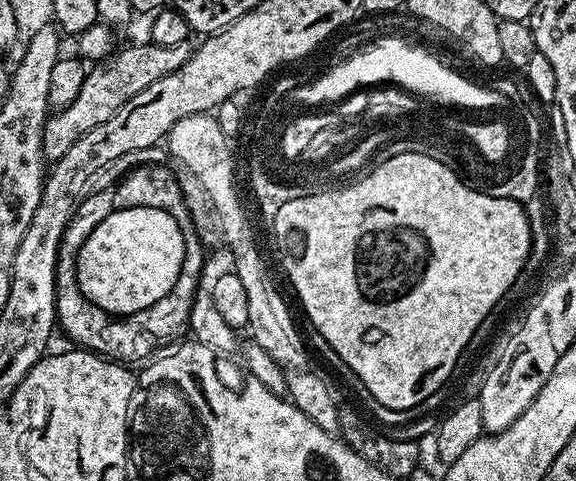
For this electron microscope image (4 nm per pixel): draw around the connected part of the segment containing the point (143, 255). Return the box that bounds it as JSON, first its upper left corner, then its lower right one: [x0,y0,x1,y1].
[78,207,186,316]

